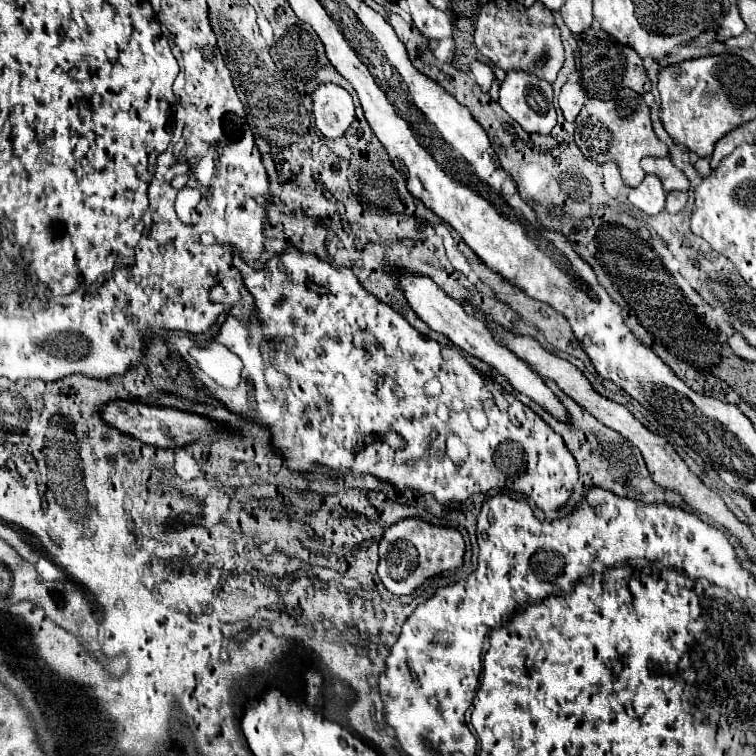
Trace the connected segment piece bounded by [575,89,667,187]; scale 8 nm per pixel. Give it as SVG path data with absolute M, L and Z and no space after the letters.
M615 89L613 99L587 99L585 107L581 109L581 115L575 121L577 123L575 143L589 161L595 163L617 161L623 181L629 187L637 187L645 177L645 171L641 169L639 161L647 155L667 157L667 145L655 137L649 115L651 111L649 105L643 101L643 95L631 89L619 93Z

